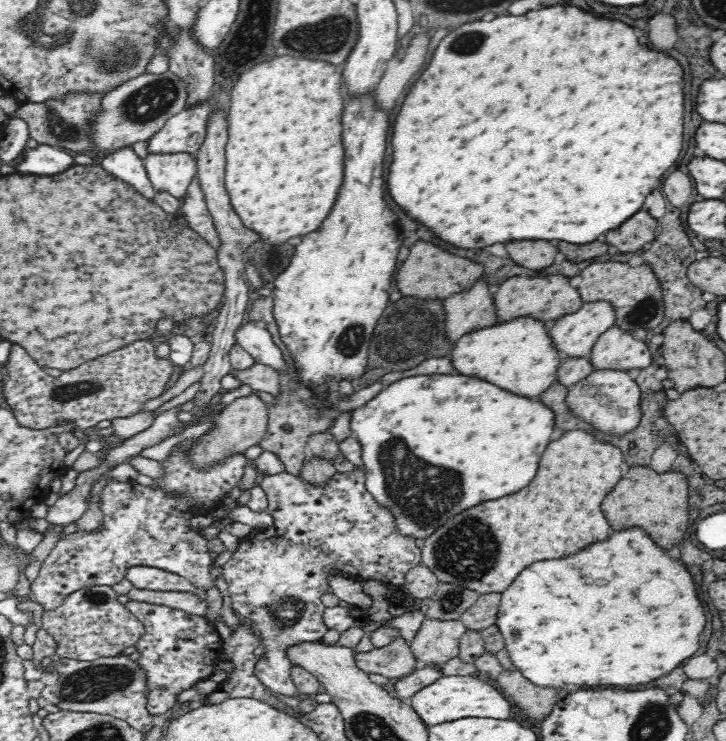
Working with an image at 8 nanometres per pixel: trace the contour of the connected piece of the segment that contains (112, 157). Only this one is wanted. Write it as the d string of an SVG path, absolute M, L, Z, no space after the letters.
M130 146L103 154L98 160L111 178L128 184L137 194L153 202L155 189L150 183L143 160L138 158Z

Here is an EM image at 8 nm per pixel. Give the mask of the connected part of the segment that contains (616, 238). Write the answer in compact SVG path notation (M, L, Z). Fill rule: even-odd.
M642 208L622 226L606 233L608 246L616 246L621 253L639 253L646 242L652 242L656 236L658 222Z

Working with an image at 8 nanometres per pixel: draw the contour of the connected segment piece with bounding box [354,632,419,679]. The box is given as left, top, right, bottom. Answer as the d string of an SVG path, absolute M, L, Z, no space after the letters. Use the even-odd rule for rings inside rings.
M400 635L384 648L370 652L356 652L354 659L357 668L366 674L379 674L388 679L398 679L413 673L419 667L412 655L409 644Z

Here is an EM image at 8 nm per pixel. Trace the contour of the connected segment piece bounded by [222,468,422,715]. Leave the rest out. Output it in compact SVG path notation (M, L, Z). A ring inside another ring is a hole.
M355 468L352 472L349 473L336 473L328 482L327 487L314 487L314 485L310 485L310 483L306 483L303 481L301 477L296 477L286 471L282 471L280 474L275 475L265 475L260 477L257 485L262 487L264 493L266 493L266 498L268 499L268 506L266 512L272 516L274 524L272 526L266 527L261 530L253 530L244 538L239 541L239 545L237 546L234 554L231 559L223 566L223 576L224 580L226 580L226 584L228 584L228 592L230 596L230 601L232 601L233 610L239 612L242 616L246 616L246 618L250 618L254 624L256 624L256 628L258 628L258 632L262 635L262 646L266 647L266 654L260 657L258 660L258 664L256 664L256 675L258 675L258 679L262 685L267 686L269 690L276 693L277 695L282 695L285 697L292 697L293 699L297 699L300 703L298 709L300 709L299 715L310 714L316 709L318 703L311 697L300 700L300 692L297 689L297 686L293 684L291 678L291 669L294 667L291 664L291 661L286 658L287 647L292 647L300 642L316 642L322 640L325 636L327 628L324 625L323 621L323 612L325 606L321 601L322 595L326 594L330 591L328 586L328 574L342 574L346 577L350 577L355 579L356 581L365 581L366 579L377 580L382 583L392 584L392 585L404 585L406 573L415 566L421 564L422 555L421 550L418 548L415 540L410 537L404 537L404 535L400 535L396 529L394 529L394 515L390 513L390 510L386 509L386 507L382 507L382 505L378 505L376 501L374 501L374 497L370 494L370 491L366 490L364 484L364 471L362 468Z

